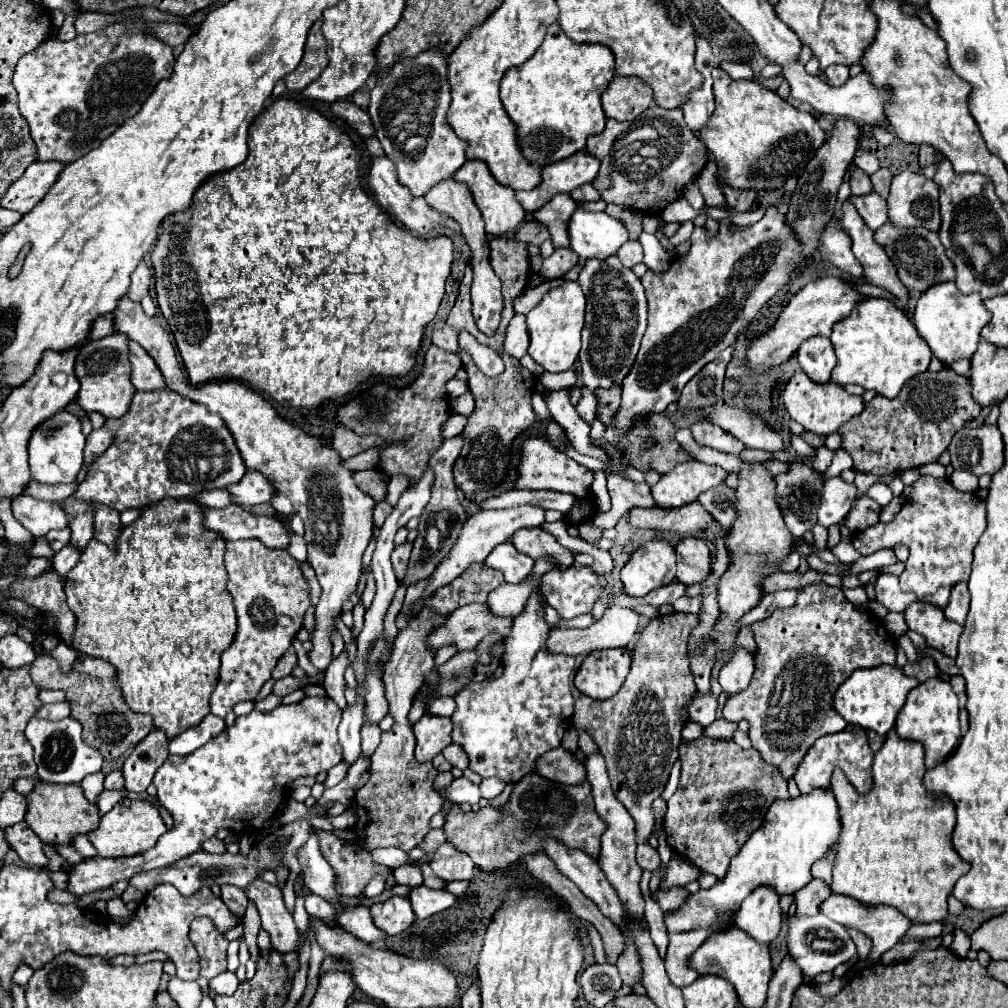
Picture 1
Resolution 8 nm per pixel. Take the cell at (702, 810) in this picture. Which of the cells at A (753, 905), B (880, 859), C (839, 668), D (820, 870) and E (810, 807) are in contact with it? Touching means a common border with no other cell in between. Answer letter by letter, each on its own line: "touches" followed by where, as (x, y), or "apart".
A: apart
B: apart
C: touches (769, 763)
D: apart
E: touches (752, 833)

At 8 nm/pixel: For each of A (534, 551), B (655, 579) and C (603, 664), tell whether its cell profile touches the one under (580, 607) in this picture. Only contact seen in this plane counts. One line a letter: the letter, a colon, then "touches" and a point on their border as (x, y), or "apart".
A: touches (564, 567)
B: apart
C: apart

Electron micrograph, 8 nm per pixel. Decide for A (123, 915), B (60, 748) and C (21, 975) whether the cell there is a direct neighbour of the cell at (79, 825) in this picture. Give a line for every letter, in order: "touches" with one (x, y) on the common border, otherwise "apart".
A: apart
B: touches (58, 783)
C: apart

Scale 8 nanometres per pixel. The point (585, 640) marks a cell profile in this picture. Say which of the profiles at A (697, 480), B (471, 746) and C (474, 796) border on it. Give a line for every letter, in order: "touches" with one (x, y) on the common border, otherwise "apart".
A: apart
B: touches (553, 651)
C: apart

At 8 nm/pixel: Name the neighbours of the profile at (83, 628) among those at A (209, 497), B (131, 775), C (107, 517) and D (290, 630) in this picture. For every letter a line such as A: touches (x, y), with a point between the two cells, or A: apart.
A: touches (198, 503)
B: touches (162, 731)
C: touches (106, 543)
D: touches (235, 629)

